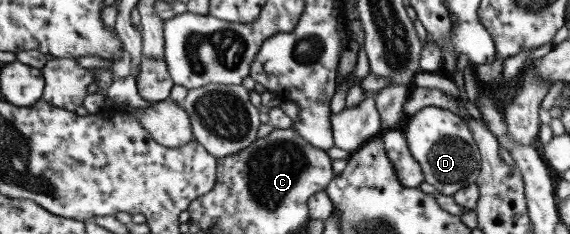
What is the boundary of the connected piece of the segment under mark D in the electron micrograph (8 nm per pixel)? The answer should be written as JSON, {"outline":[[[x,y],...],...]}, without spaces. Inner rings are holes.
{"outline":[[[427,106],[408,116],[400,130],[407,141],[411,157],[421,167],[423,181],[434,187],[439,194],[451,196],[477,179],[480,153],[471,130],[458,115],[441,107]]]}

